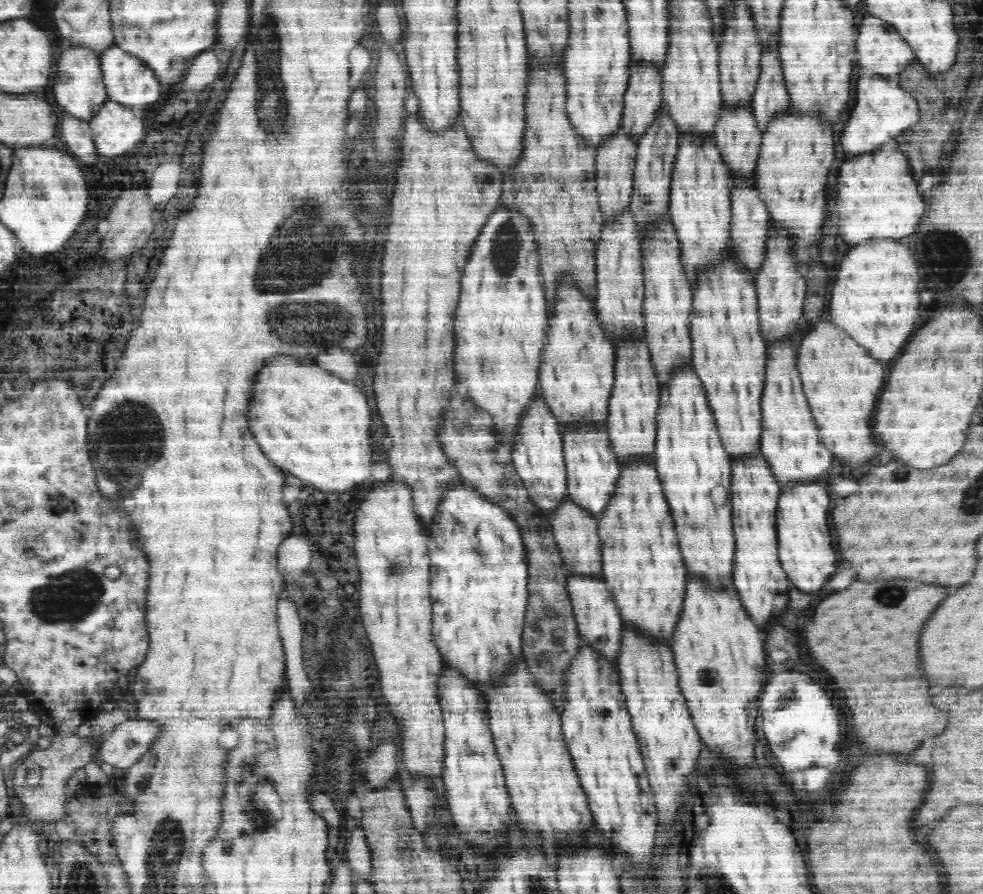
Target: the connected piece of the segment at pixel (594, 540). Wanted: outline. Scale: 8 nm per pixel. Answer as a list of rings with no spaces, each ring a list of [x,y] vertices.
[[[570,498],[549,516],[554,539],[558,545],[565,570],[574,576],[584,576],[590,579],[602,579],[602,551],[596,518],[590,512],[584,512],[582,507],[572,503]]]

